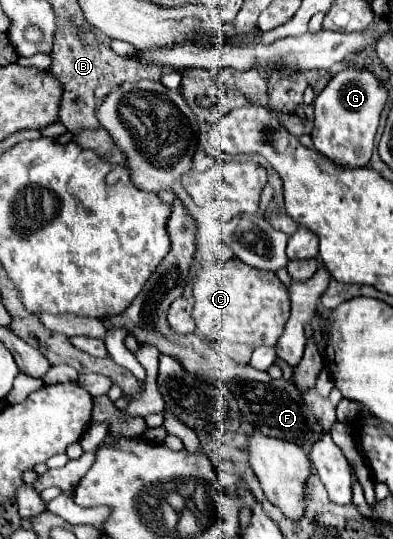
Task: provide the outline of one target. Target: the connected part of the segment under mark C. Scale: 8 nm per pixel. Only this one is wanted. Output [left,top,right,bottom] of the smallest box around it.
[192,259,290,349]

